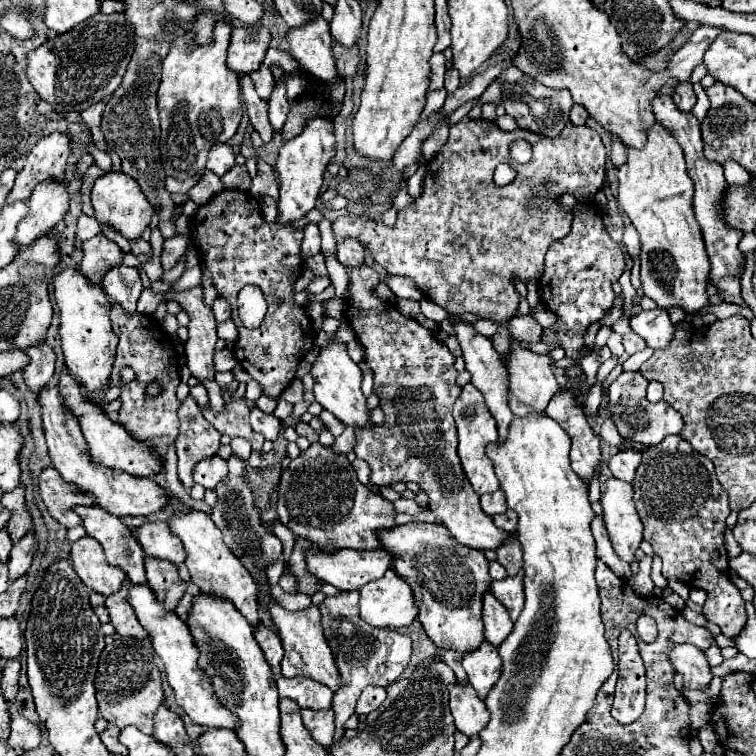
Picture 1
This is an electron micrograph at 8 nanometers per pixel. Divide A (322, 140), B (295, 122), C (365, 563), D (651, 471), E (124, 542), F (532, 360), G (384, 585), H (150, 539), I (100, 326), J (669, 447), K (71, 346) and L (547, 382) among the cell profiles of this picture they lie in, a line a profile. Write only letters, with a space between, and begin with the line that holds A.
A
B
C
D J
E
F L
G
H
I K

